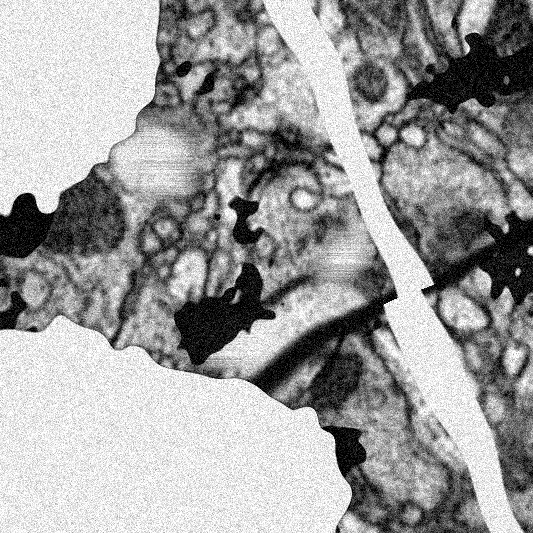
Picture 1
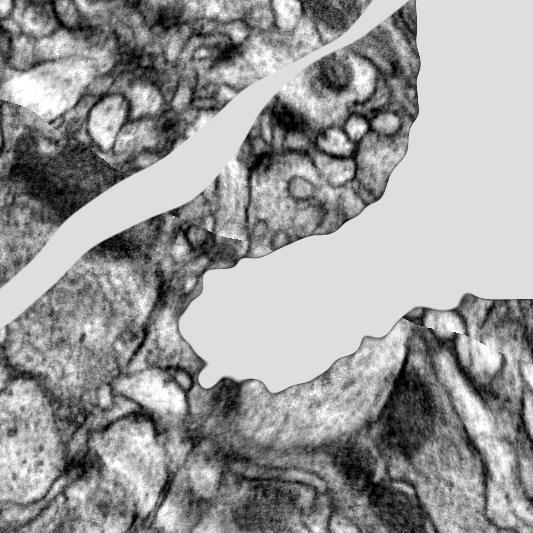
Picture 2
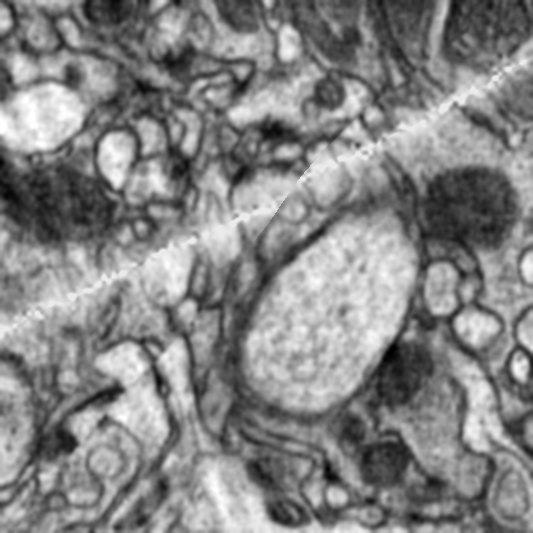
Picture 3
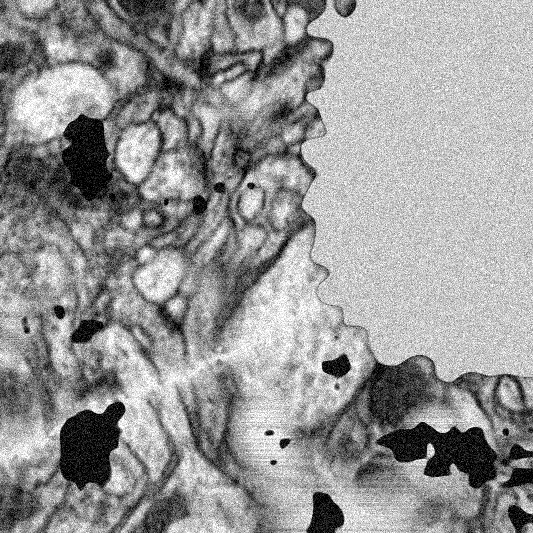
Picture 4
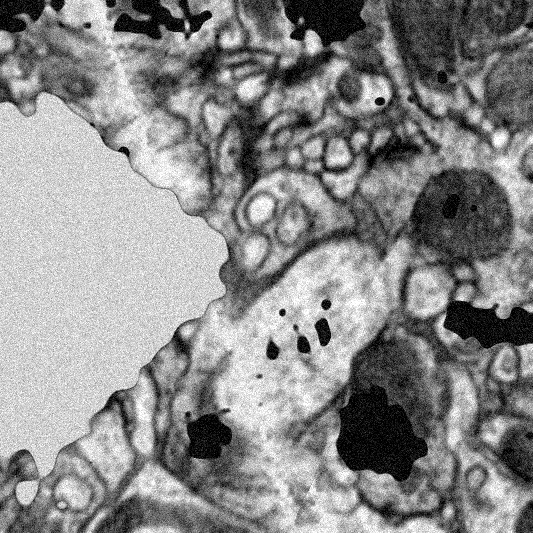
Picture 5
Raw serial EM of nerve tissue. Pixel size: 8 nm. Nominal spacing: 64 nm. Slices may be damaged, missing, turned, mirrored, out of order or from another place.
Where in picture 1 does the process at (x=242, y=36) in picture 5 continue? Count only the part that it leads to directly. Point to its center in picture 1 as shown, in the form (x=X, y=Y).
(x=196, y=25)

